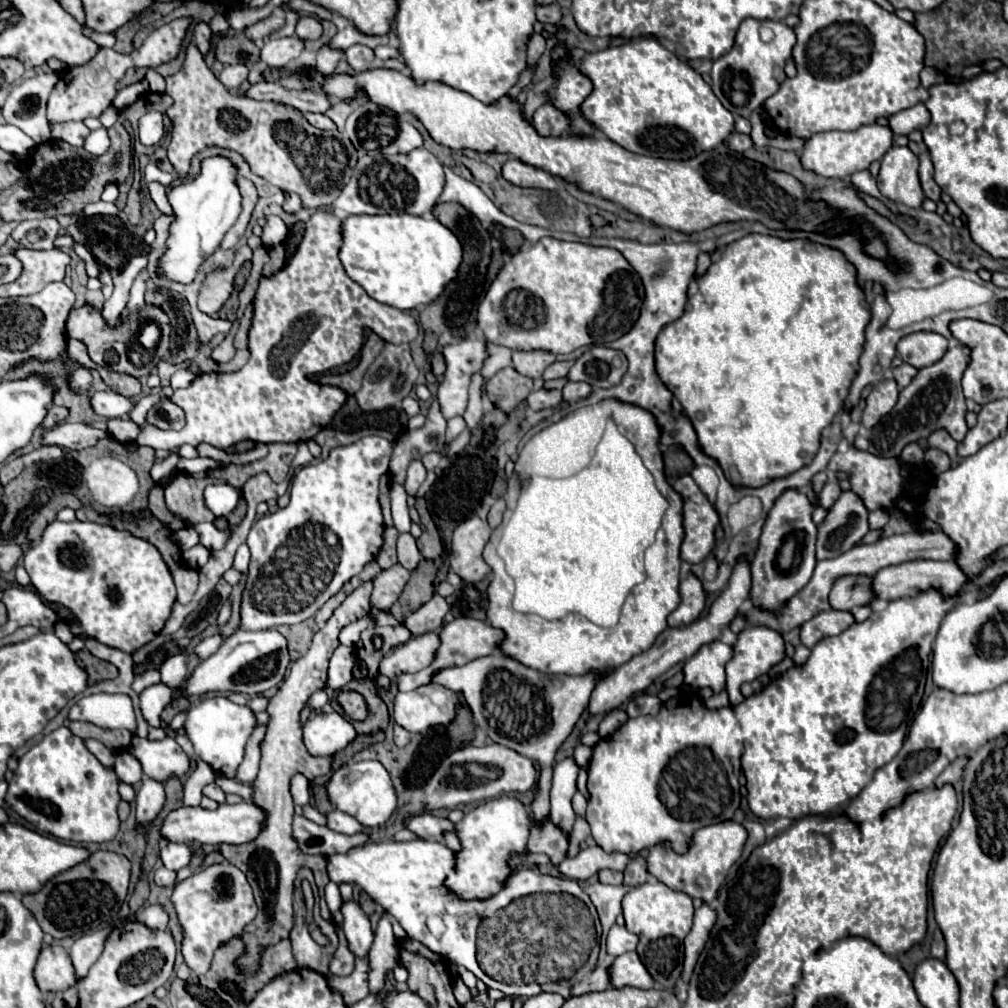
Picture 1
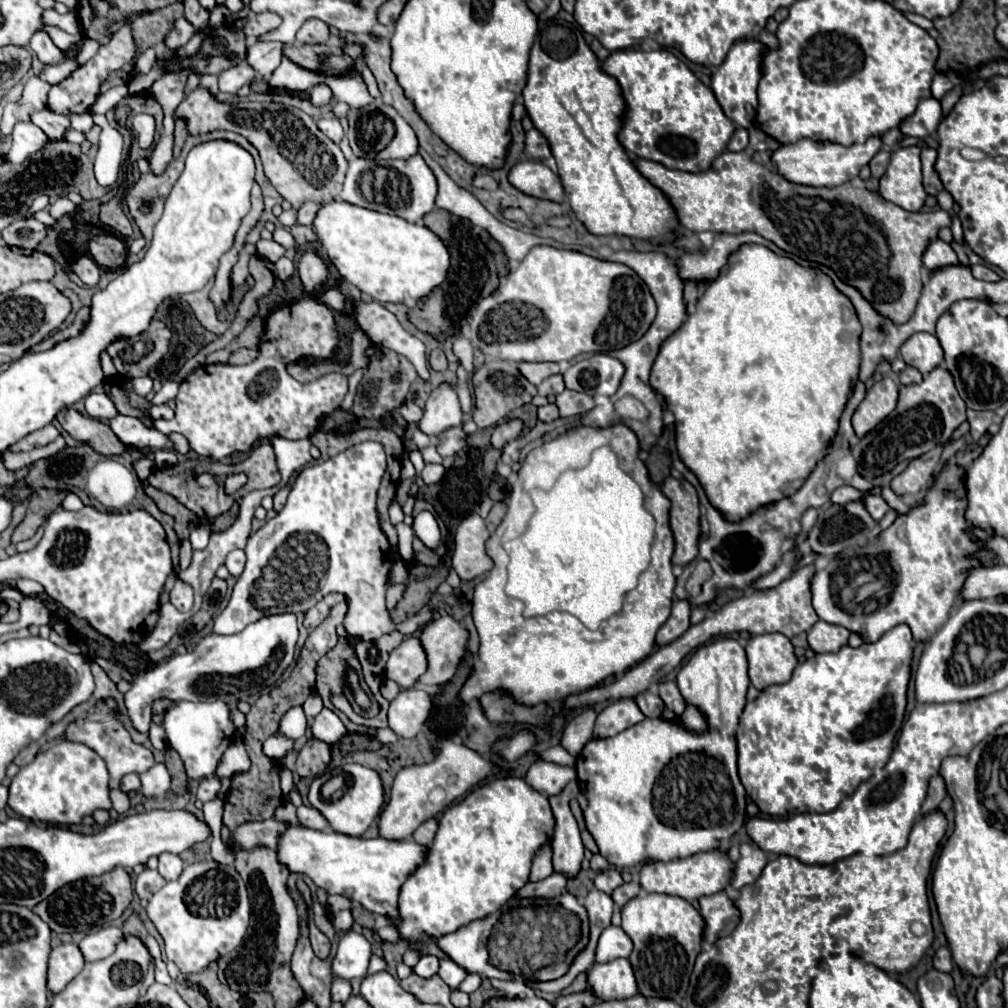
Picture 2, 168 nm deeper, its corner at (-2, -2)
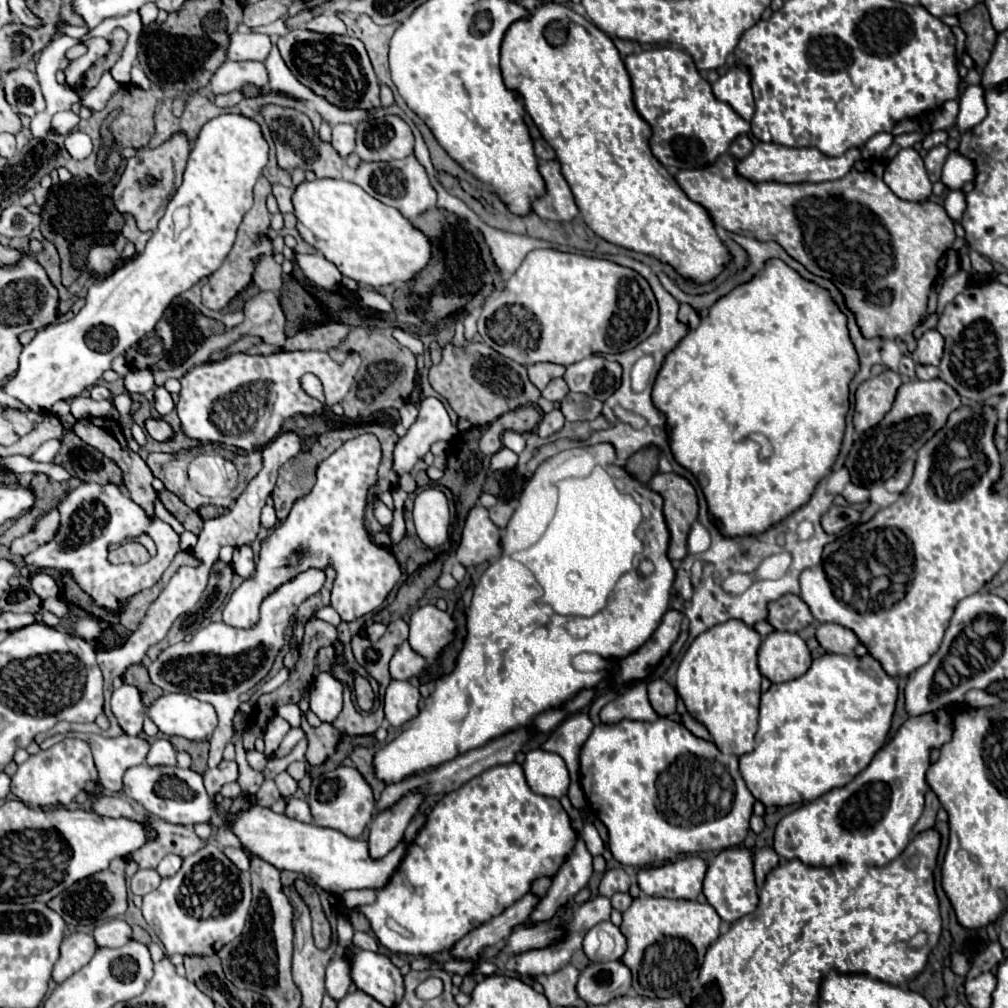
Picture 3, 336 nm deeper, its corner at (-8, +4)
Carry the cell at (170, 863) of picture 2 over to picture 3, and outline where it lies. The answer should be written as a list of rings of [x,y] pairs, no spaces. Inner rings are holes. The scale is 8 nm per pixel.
[[[168,854],[168,856],[164,856],[164,860],[158,864],[158,874],[160,876],[174,876],[178,870],[180,870],[180,866],[182,866],[182,858],[180,856],[174,856],[174,854]]]

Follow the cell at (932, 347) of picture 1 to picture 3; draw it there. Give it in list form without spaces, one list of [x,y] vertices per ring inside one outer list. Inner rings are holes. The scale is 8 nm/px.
[[[926,330],[922,334],[922,338],[918,340],[916,350],[912,352],[914,362],[918,364],[932,364],[938,366],[942,360],[942,352],[944,352],[944,338],[938,330]]]

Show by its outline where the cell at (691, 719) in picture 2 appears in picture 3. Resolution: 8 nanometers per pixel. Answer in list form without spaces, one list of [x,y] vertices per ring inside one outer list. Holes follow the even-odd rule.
[[[686,712],[684,716],[682,716],[682,724],[694,734],[694,736],[698,736],[698,738],[704,738],[704,740],[710,740],[710,732],[706,730],[706,726],[704,724],[700,724],[690,712]]]

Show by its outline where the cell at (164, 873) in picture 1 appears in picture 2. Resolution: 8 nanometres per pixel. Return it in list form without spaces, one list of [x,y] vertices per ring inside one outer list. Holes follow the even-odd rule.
[[[144,870],[134,880],[134,892],[138,894],[140,900],[148,900],[152,898],[152,894],[156,894],[164,886],[164,882],[166,880],[158,874],[158,870]]]

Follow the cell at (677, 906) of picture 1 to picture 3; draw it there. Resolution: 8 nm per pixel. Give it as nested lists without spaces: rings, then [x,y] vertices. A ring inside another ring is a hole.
[[[638,896],[624,912],[622,934],[628,938],[628,950],[622,962],[632,970],[632,986],[648,998],[688,998],[706,948],[720,934],[720,916],[710,904],[696,900],[672,900],[658,896]]]

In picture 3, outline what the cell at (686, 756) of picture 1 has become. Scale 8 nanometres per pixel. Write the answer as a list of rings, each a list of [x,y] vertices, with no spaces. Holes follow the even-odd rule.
[[[658,718],[656,722],[642,722],[642,720],[622,720],[618,724],[606,726],[602,722],[596,722],[594,732],[586,740],[580,752],[580,782],[582,790],[586,794],[588,806],[592,812],[602,820],[602,824],[608,830],[610,836],[610,852],[612,856],[626,866],[644,866],[644,864],[660,864],[668,860],[676,860],[680,854],[702,854],[702,852],[722,852],[726,848],[734,848],[744,842],[748,834],[748,820],[752,816],[752,806],[754,806],[754,796],[746,788],[740,770],[738,770],[738,758],[734,754],[722,754],[714,742],[702,740],[694,736],[690,730],[686,730],[680,722],[672,722],[668,718]]]

